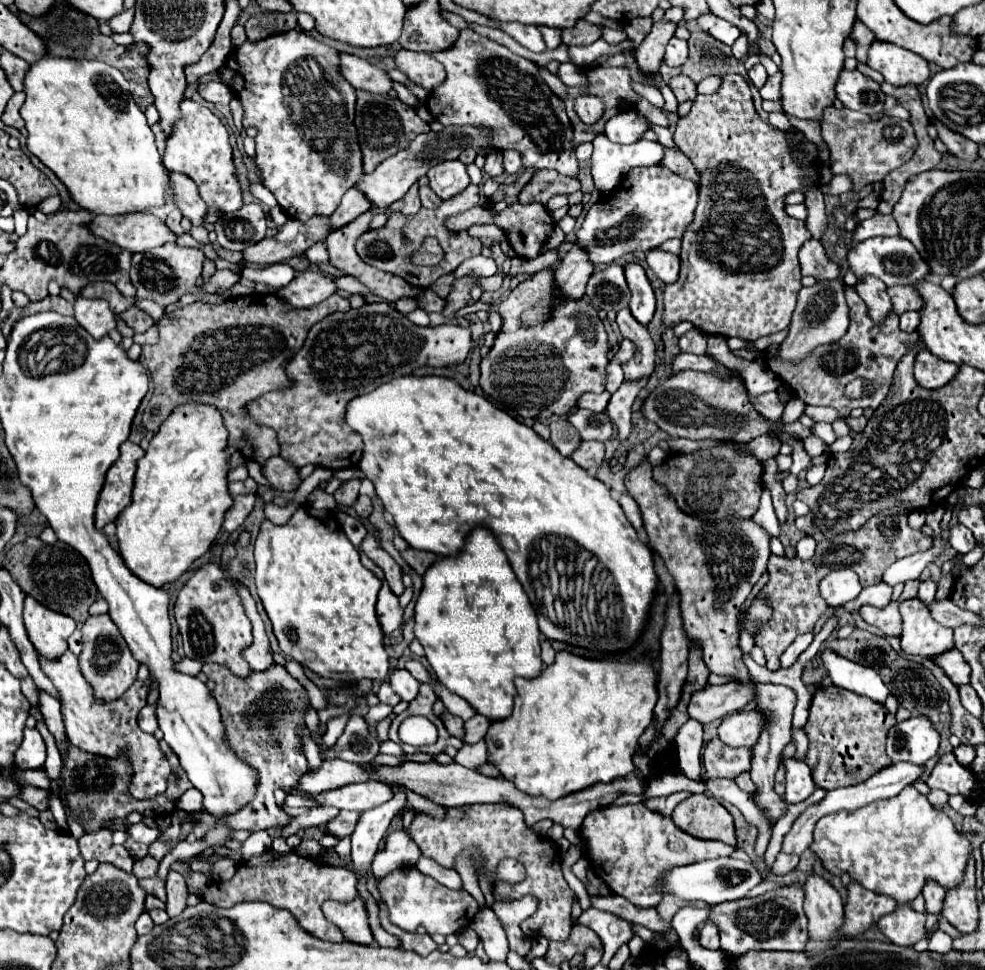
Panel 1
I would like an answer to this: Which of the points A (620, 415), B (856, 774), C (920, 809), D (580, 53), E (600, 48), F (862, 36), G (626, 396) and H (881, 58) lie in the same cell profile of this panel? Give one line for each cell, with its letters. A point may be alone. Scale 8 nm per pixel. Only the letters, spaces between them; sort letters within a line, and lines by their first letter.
A G
B
C
D E
F
H

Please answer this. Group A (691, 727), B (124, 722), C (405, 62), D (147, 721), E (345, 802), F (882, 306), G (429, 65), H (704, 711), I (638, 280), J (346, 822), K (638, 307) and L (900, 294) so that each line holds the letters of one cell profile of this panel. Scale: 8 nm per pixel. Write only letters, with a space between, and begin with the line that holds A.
A
B
C G
D
E
F
H
I K
J
L

